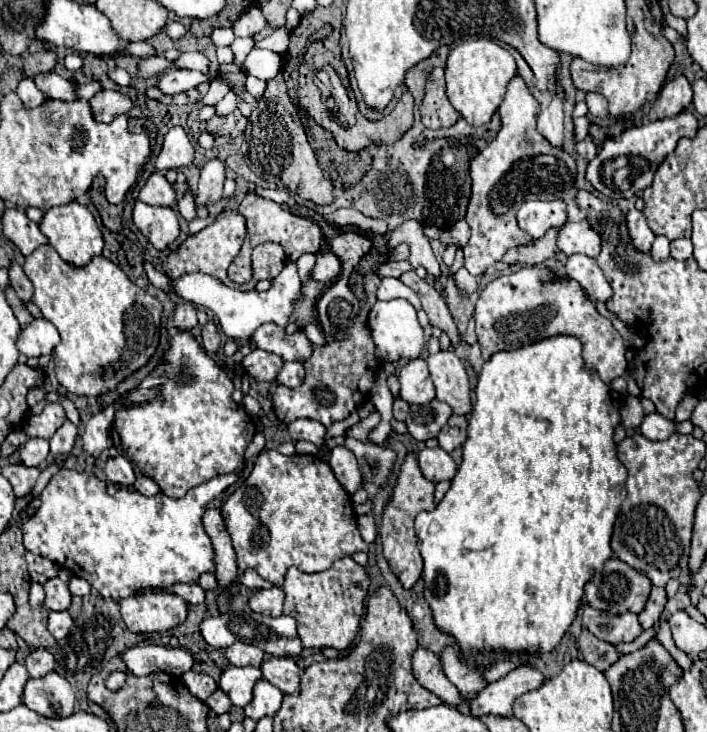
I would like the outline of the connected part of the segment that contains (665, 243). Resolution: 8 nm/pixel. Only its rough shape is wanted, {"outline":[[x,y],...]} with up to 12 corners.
{"outline":[[657,235],[651,247],[655,263],[669,259],[669,239]]}

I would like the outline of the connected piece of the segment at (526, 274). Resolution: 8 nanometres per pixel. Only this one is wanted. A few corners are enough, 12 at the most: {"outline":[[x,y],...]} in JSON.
{"outline":[[523,267],[481,291],[483,359],[553,335],[623,377],[625,343],[577,281]]}

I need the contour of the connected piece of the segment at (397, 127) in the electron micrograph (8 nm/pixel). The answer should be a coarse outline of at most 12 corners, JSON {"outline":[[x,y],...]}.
{"outline":[[413,97],[379,121],[357,115],[351,127],[309,113],[331,131],[337,145],[359,153],[369,145],[393,145],[413,127]]}

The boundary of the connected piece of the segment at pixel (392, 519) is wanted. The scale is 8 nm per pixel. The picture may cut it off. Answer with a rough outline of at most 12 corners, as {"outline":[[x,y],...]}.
{"outline":[[407,453],[379,535],[405,589],[421,577],[413,519],[435,509],[435,485]]}

